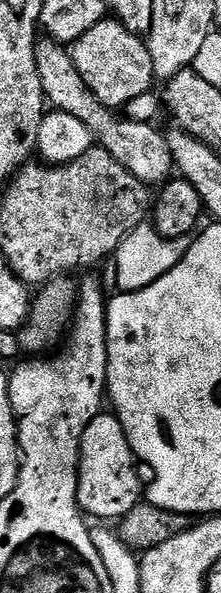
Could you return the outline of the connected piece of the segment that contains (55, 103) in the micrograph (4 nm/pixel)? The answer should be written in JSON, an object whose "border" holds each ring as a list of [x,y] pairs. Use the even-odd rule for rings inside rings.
{"border":[[[43,38],[36,43],[37,74],[41,74],[41,86],[46,103],[52,109],[71,114],[91,130],[97,141],[98,147],[105,149],[133,178],[148,186],[162,186],[172,179],[176,171],[173,150],[169,150],[166,135],[158,132],[154,123],[145,121],[131,121],[123,114],[116,114],[106,104],[102,104],[93,90],[81,78],[81,70],[73,62],[70,51],[59,41]]]}

